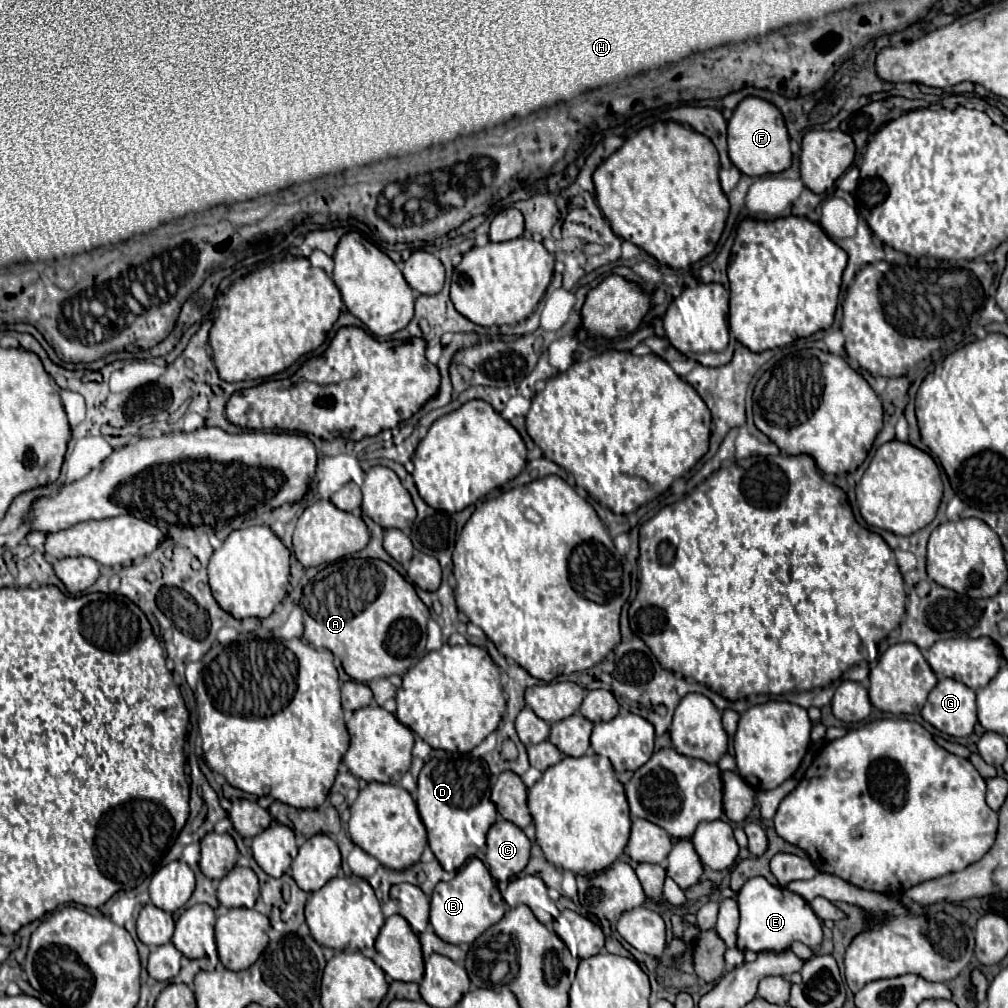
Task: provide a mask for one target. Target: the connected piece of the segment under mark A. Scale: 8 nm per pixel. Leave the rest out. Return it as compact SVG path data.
M345 557L327 565L305 585L301 609L305 619L305 639L315 649L331 651L345 673L359 683L367 683L375 677L403 677L425 653L429 609L417 597L415 587L385 561Z

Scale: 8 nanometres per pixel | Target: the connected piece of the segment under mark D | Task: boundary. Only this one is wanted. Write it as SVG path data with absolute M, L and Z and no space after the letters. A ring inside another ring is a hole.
M449 753L431 757L419 773L417 807L429 833L429 847L445 871L457 871L469 857L485 847L485 835L497 811L489 799L491 773L483 759Z

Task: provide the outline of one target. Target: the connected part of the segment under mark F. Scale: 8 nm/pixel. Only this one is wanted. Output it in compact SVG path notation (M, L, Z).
M745 97L737 105L737 109L733 111L733 117L729 119L727 143L729 143L729 157L733 165L745 175L763 177L771 173L781 173L791 167L791 149L789 149L785 119L781 111L765 99Z

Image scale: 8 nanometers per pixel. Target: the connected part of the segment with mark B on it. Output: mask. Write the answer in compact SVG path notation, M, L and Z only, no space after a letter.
M473 857L473 859L469 859L467 865L463 865L457 871L457 875L451 881L447 881L447 883L441 881L435 887L435 891L431 895L429 921L435 929L435 933L443 941L459 945L459 943L473 943L479 935L483 935L485 929L489 929L491 925L501 921L503 913L505 913L505 901L503 901L497 885L493 883L489 869L485 867L483 861Z

